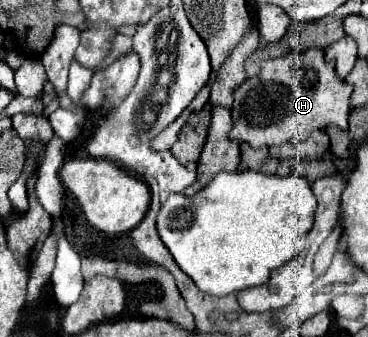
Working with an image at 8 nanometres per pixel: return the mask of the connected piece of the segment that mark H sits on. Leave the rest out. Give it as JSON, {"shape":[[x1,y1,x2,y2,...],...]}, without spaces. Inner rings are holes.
{"shape":[[320,47,264,61,260,75,246,79,234,91,234,125,228,137,260,149,306,139,312,129,322,129,330,123,348,129,350,93,352,85,336,75,334,63,326,63,324,49]]}

